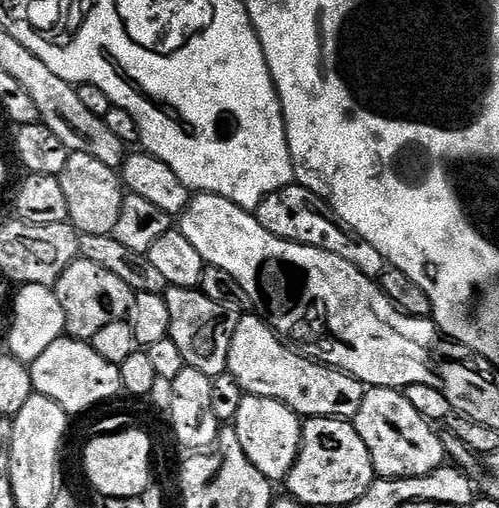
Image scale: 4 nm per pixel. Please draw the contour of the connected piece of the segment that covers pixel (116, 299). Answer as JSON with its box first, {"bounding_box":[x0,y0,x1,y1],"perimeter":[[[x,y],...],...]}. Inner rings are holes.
{"bounding_box":[55,258,136,341],"perimeter":[[[78,258],[68,265],[65,273],[55,282],[55,296],[61,301],[61,309],[65,309],[65,321],[67,322],[66,334],[72,339],[89,341],[105,325],[109,325],[118,319],[127,319],[131,309],[135,305],[136,292],[120,281],[114,273],[101,269],[101,265],[93,265],[93,261]]]}

